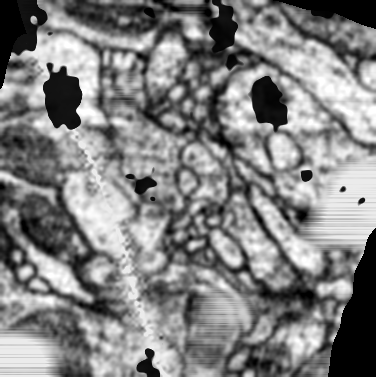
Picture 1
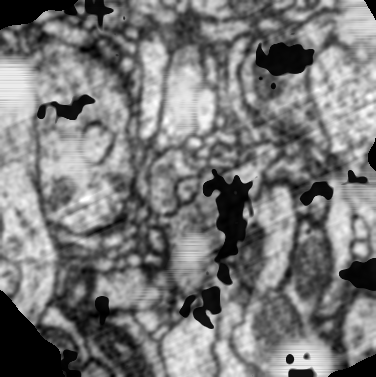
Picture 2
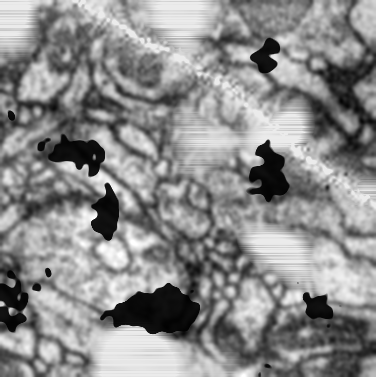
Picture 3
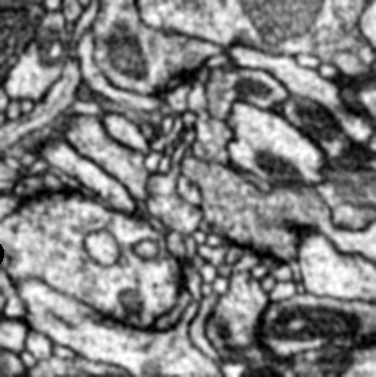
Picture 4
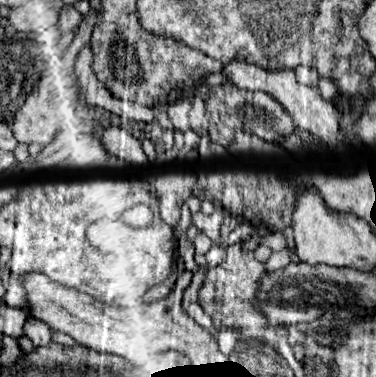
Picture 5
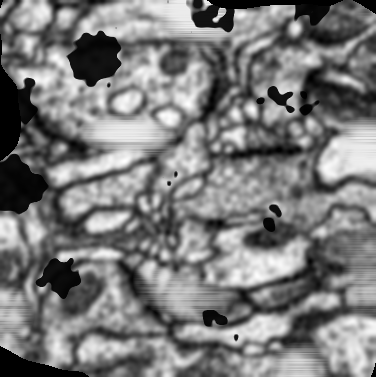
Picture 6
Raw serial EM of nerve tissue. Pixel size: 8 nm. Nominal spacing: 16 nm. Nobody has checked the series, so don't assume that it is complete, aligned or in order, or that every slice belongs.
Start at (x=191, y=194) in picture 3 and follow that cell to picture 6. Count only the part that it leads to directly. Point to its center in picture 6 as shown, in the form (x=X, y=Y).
(x=185, y=189)

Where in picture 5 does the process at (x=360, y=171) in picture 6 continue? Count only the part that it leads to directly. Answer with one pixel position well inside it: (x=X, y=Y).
(x=318, y=238)

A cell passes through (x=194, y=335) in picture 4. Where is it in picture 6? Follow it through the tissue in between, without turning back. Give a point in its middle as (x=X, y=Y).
(x=244, y=60)

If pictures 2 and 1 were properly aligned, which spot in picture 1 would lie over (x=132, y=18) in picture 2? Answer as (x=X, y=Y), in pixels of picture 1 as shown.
(x=344, y=266)

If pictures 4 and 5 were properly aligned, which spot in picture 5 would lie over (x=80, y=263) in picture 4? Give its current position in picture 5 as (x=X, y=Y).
(x=81, y=254)

